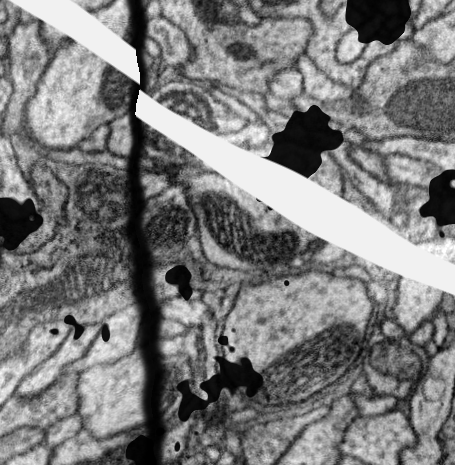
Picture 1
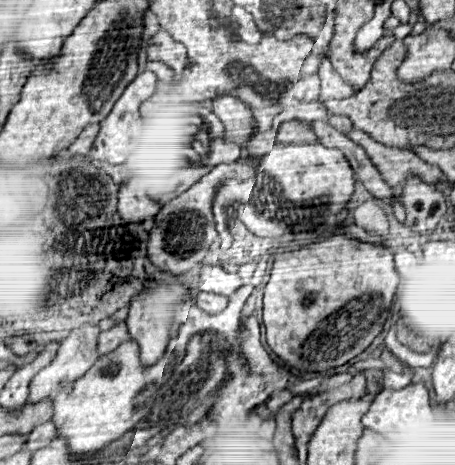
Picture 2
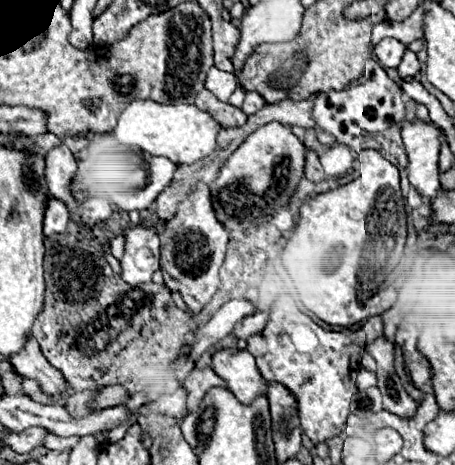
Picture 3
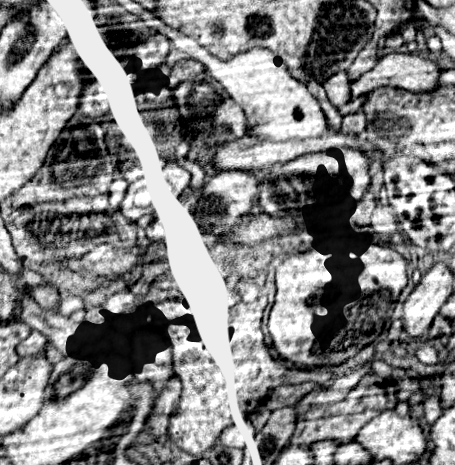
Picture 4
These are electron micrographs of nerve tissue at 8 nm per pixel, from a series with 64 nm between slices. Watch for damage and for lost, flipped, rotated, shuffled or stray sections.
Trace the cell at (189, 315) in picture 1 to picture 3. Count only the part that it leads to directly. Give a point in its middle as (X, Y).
(227, 318)

